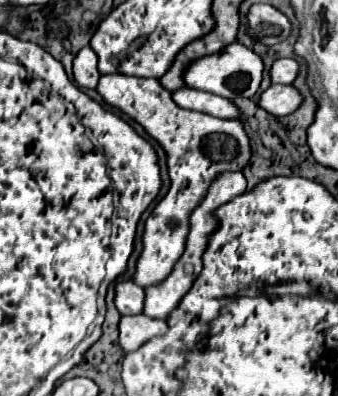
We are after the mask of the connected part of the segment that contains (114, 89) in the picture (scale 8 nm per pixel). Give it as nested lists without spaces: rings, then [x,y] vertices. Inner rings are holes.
[[[101,76],[97,92],[109,106],[119,108],[123,114],[139,122],[149,136],[153,136],[167,152],[167,168],[171,178],[171,188],[165,198],[155,206],[153,214],[145,222],[143,234],[143,254],[137,260],[137,272],[133,282],[149,288],[161,284],[169,272],[173,272],[177,260],[185,252],[189,236],[189,220],[197,204],[205,198],[209,184],[225,172],[241,172],[251,162],[251,142],[239,120],[221,120],[203,112],[179,108],[171,92],[161,88],[156,78],[137,76]]]

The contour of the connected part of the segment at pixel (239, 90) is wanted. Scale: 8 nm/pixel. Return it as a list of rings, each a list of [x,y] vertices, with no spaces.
[[[235,42],[229,48],[223,48],[221,52],[205,58],[197,58],[193,64],[189,64],[185,72],[185,82],[187,86],[193,86],[195,90],[211,92],[229,100],[235,98],[253,98],[261,86],[263,80],[263,60],[257,56],[251,48]]]

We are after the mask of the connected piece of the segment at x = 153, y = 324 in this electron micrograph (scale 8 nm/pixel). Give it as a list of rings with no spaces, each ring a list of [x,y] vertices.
[[[145,314],[137,316],[121,316],[119,322],[119,346],[125,352],[139,350],[145,342],[163,336],[169,332],[169,326],[165,320],[153,320]]]

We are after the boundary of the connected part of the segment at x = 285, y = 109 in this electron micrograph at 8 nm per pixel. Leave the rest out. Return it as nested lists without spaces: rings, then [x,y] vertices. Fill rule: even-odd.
[[[271,84],[259,98],[261,108],[265,108],[273,116],[287,116],[295,112],[303,102],[301,92],[295,86]]]

